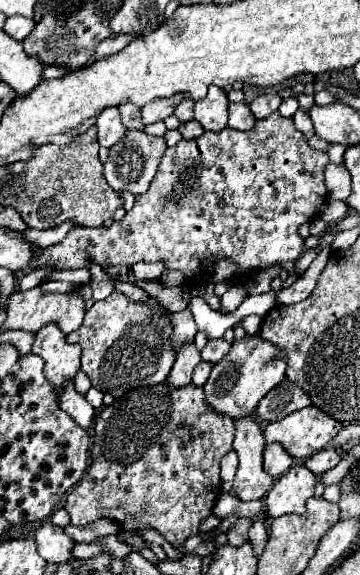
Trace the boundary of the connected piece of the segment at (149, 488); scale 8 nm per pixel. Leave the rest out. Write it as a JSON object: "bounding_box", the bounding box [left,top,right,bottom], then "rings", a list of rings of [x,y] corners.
{"bounding_box":[65,383,235,547],"rings":[[[159,383],[125,393],[97,415],[91,467],[65,501],[71,523],[85,527],[97,519],[111,519],[117,521],[123,531],[155,529],[173,547],[183,545],[187,537],[199,533],[201,521],[213,513],[221,483],[219,461],[231,451],[233,433],[235,425],[231,417],[219,417],[219,413],[207,405],[203,387],[171,387],[169,383]]]}

